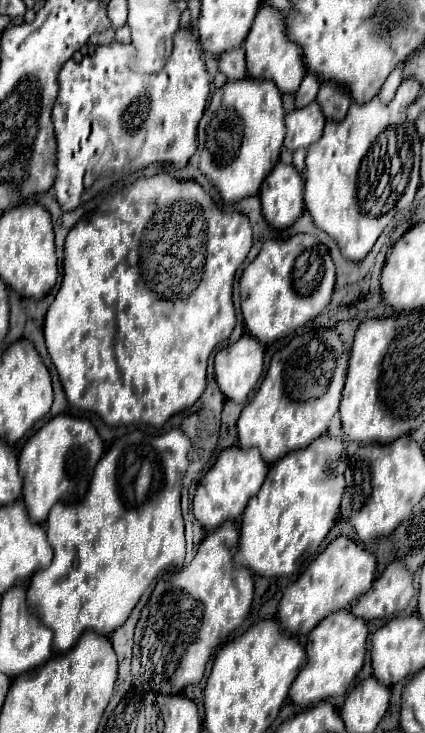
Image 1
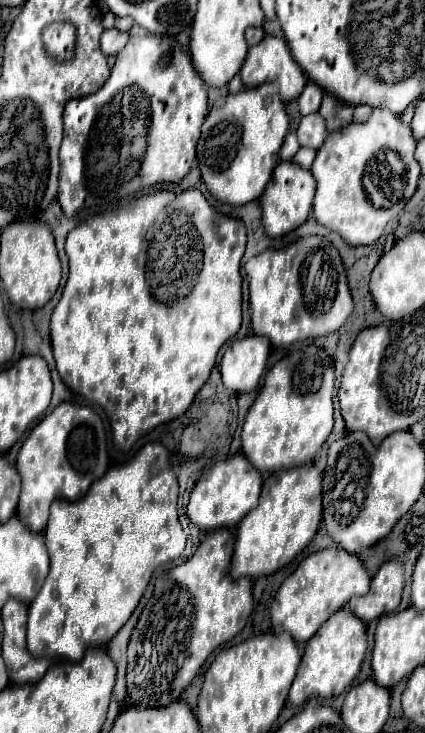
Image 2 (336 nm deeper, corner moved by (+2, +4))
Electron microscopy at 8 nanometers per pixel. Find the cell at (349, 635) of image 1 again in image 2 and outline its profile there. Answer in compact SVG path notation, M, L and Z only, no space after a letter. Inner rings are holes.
M338 610L334 612L322 626L320 630L308 640L302 662L298 666L298 674L292 682L288 700L294 706L304 704L308 698L312 696L320 696L320 698L332 698L342 694L356 678L356 674L360 672L362 660L366 656L366 626L360 618L356 618L352 612L348 610Z

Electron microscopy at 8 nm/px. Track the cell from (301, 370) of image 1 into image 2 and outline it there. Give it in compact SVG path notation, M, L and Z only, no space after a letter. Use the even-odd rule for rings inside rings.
M316 348L296 350L276 362L266 374L264 386L244 418L242 452L250 464L260 472L274 472L312 462L332 432L332 392L332 358L320 356Z

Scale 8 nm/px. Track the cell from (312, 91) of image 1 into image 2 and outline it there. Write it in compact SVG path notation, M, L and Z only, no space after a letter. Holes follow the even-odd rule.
M308 82L306 88L302 90L300 98L298 98L300 114L312 114L312 112L318 112L320 102L322 102L322 94L324 94L324 90L318 88L318 84Z

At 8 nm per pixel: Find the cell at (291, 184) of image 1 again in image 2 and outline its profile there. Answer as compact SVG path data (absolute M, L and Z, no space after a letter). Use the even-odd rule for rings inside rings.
M280 162L274 168L270 184L266 186L264 194L260 196L262 222L264 222L266 234L270 238L282 236L286 232L296 230L300 224L304 224L308 214L310 214L310 208L312 208L314 190L316 190L316 182L314 182L314 178L312 178L312 174L308 170L300 168L296 162Z

